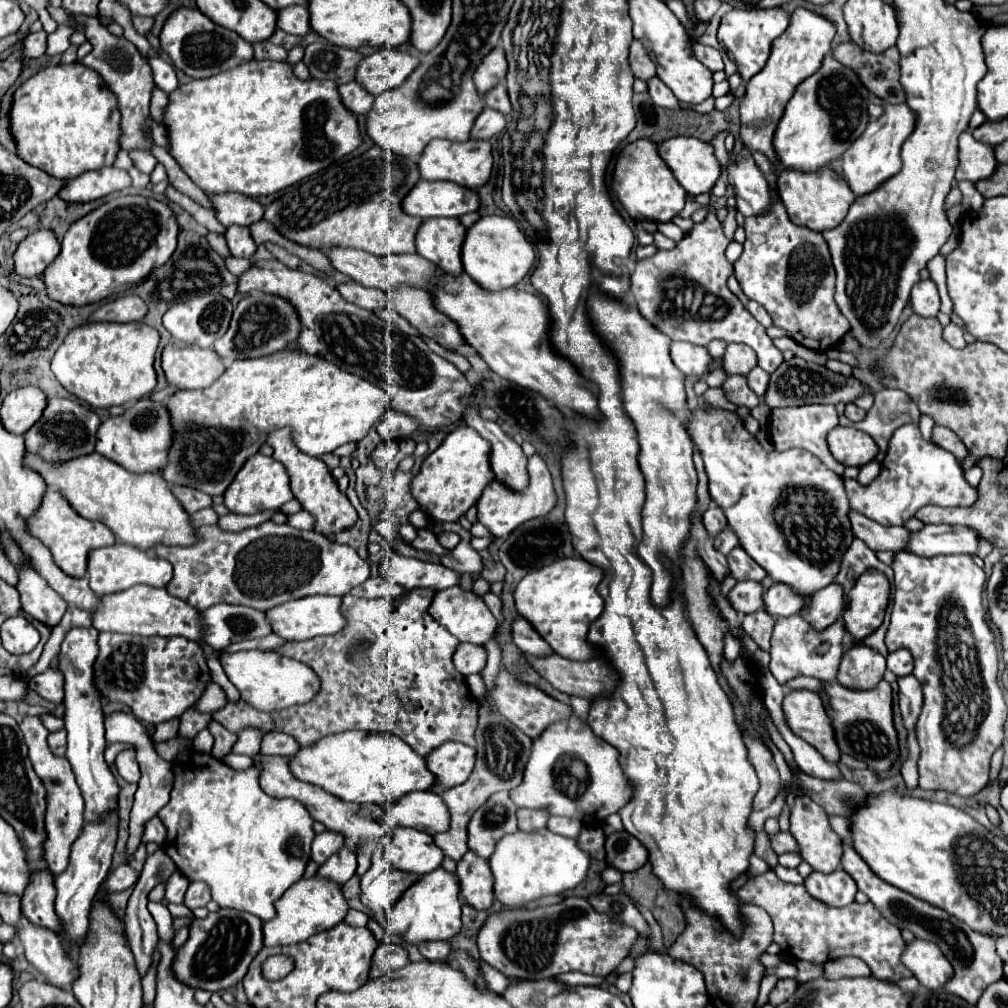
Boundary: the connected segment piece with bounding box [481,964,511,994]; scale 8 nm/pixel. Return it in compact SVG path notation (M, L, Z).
M481 964L481 970L483 970L483 976L485 976L487 984L489 984L489 990L493 990L493 992L497 992L497 994L503 994L505 988L511 984L505 974L495 972L495 970L489 968L487 964Z

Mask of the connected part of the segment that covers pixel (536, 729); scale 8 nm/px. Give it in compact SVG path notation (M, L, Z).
M501 670L499 676L497 676L495 690L493 690L493 700L497 704L499 714L503 714L503 718L507 718L509 722L513 722L529 738L537 738L551 722L557 722L559 718L565 718L567 714L571 714L571 706L561 704L561 702L549 698L547 694L543 694L541 690L537 690L533 686L517 682L515 676L511 676L505 670Z

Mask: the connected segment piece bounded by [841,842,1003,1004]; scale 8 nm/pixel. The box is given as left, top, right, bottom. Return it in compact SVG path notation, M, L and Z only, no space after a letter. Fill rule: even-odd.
M843 842L843 860L841 868L855 880L857 888L869 896L869 900L875 904L875 908L881 910L881 914L895 924L897 928L905 928L913 932L917 938L931 940L939 944L945 956L949 956L949 962L953 966L953 978L943 986L947 992L967 1000L969 1004L977 1004L983 990L991 984L1003 978L1003 960L995 952L995 940L983 932L971 930L965 922L957 920L955 916L947 914L945 910L927 904L925 900L919 900L899 888L893 888L891 884L883 882L879 876L871 872L871 868L865 864L865 860L853 850L851 844Z

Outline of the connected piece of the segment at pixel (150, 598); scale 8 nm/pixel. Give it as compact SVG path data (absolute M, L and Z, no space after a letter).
M131 586L117 594L101 596L101 604L91 612L93 628L99 632L121 632L121 634L139 634L139 636L183 636L193 642L201 642L199 634L199 610L187 606L187 602L173 598L163 588L151 586Z

